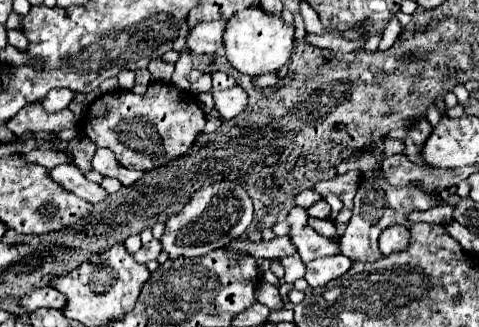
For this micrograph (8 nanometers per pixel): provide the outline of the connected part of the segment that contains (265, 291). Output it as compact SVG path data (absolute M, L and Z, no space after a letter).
M259 284L257 288L257 302L265 304L269 310L283 310L285 302L281 300L281 294L279 294L279 286L275 284Z

